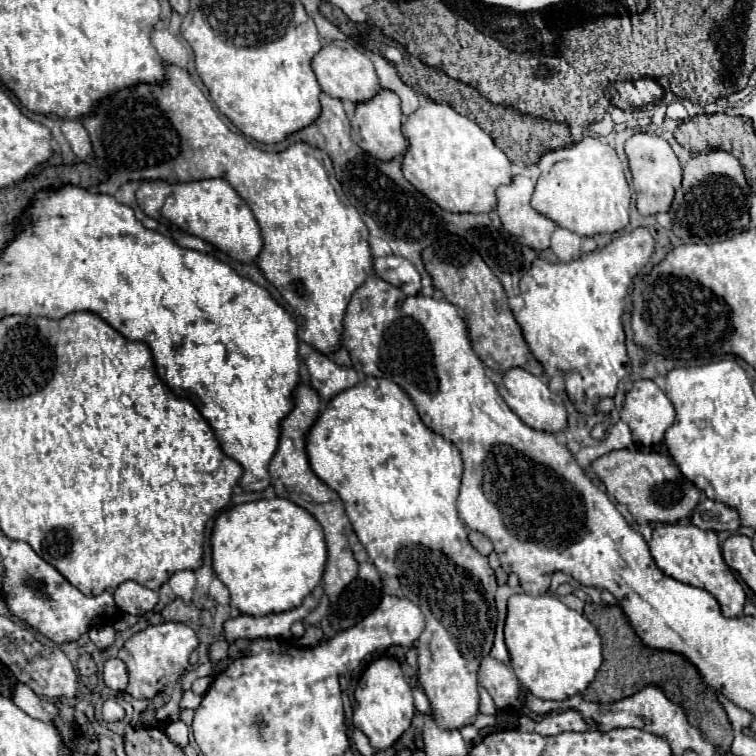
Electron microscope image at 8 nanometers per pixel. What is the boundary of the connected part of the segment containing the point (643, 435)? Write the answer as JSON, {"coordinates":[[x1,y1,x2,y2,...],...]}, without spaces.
{"coordinates":[[637,380,633,390,625,396,625,404,621,410,621,420,631,428,633,440,643,446,659,444,667,432,667,428,675,422,675,408,665,392,653,380]]}

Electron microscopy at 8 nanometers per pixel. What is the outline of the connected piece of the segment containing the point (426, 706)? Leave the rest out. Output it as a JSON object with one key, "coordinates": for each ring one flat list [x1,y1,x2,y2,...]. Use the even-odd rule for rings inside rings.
{"coordinates":[[413,688,413,698,415,698,415,708,417,708,421,714,429,714,429,716,433,716,431,704,429,704,429,700,427,700,427,696,423,694,421,688]]}

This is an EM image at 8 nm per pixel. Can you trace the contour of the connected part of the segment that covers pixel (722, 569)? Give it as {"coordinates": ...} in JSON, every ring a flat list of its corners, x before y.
{"coordinates":[[659,522,653,526,653,538,651,538,649,546,651,546,651,554,657,562,657,566,667,576,711,592,717,598,717,602,721,604,723,614,727,618,733,618,743,612,745,590,723,560,721,540,719,540,717,532,701,530,689,522,677,522,677,524,661,524]]}

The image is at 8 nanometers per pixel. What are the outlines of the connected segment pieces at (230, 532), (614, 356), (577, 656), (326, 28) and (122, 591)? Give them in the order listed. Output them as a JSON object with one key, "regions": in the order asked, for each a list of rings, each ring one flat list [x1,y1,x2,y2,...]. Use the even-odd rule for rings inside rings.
{"regions":[[[263,498,223,510,213,524,211,550,213,570,217,578,229,588,231,608,237,608,241,614,249,616,265,616,271,612,285,612,299,606,311,594,313,586,321,582,327,560,327,546,321,524,307,510,285,498]],[[635,228,623,236,617,236,611,244,601,250,583,254,579,260,569,264,551,264,537,258,529,268,529,274,521,278,521,296,525,308,515,314,517,322,523,328,525,340,533,350,533,356,543,364,547,376,565,376,565,390,569,398,581,412,593,414,595,404,603,396,615,396,617,384,631,372,631,362,625,348,625,330,623,330,623,312,625,298,633,286,633,278,647,266,655,250,655,240,647,228]],[[515,594,509,598,505,644,521,686,543,700,567,700,575,694,583,694,603,662,603,646,597,628,583,614,547,594]],[[313,14,313,20,317,22,317,28,319,28,319,34,323,40,337,40,339,32,337,32,337,26,333,26,331,22,327,22,325,18,321,18,319,14]],[[127,580,123,582,117,590,115,590,115,604,127,612,127,614,133,614,133,616,141,616,149,610,155,608,159,596,155,590,151,588,145,588,143,584,137,584,133,580]]]}

